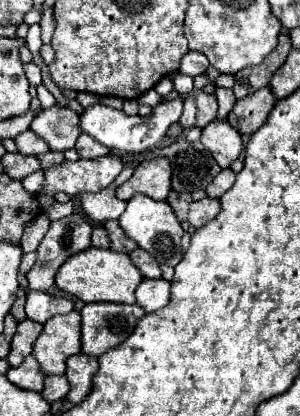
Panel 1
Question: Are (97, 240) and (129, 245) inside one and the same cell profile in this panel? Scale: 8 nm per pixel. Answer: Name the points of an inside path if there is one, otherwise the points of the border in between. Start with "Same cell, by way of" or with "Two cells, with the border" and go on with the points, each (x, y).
Two cells, with the border (102, 224), (103, 227), (108, 231), (111, 240), (110, 247)

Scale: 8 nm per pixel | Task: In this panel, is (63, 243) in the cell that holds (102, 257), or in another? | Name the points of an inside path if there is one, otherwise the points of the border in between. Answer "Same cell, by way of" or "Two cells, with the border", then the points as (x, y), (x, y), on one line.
Two cells, with the border (55, 288), (55, 275), (58, 272), (58, 268), (66, 260), (69, 260), (70, 256), (82, 252), (82, 250), (89, 248), (91, 245)

